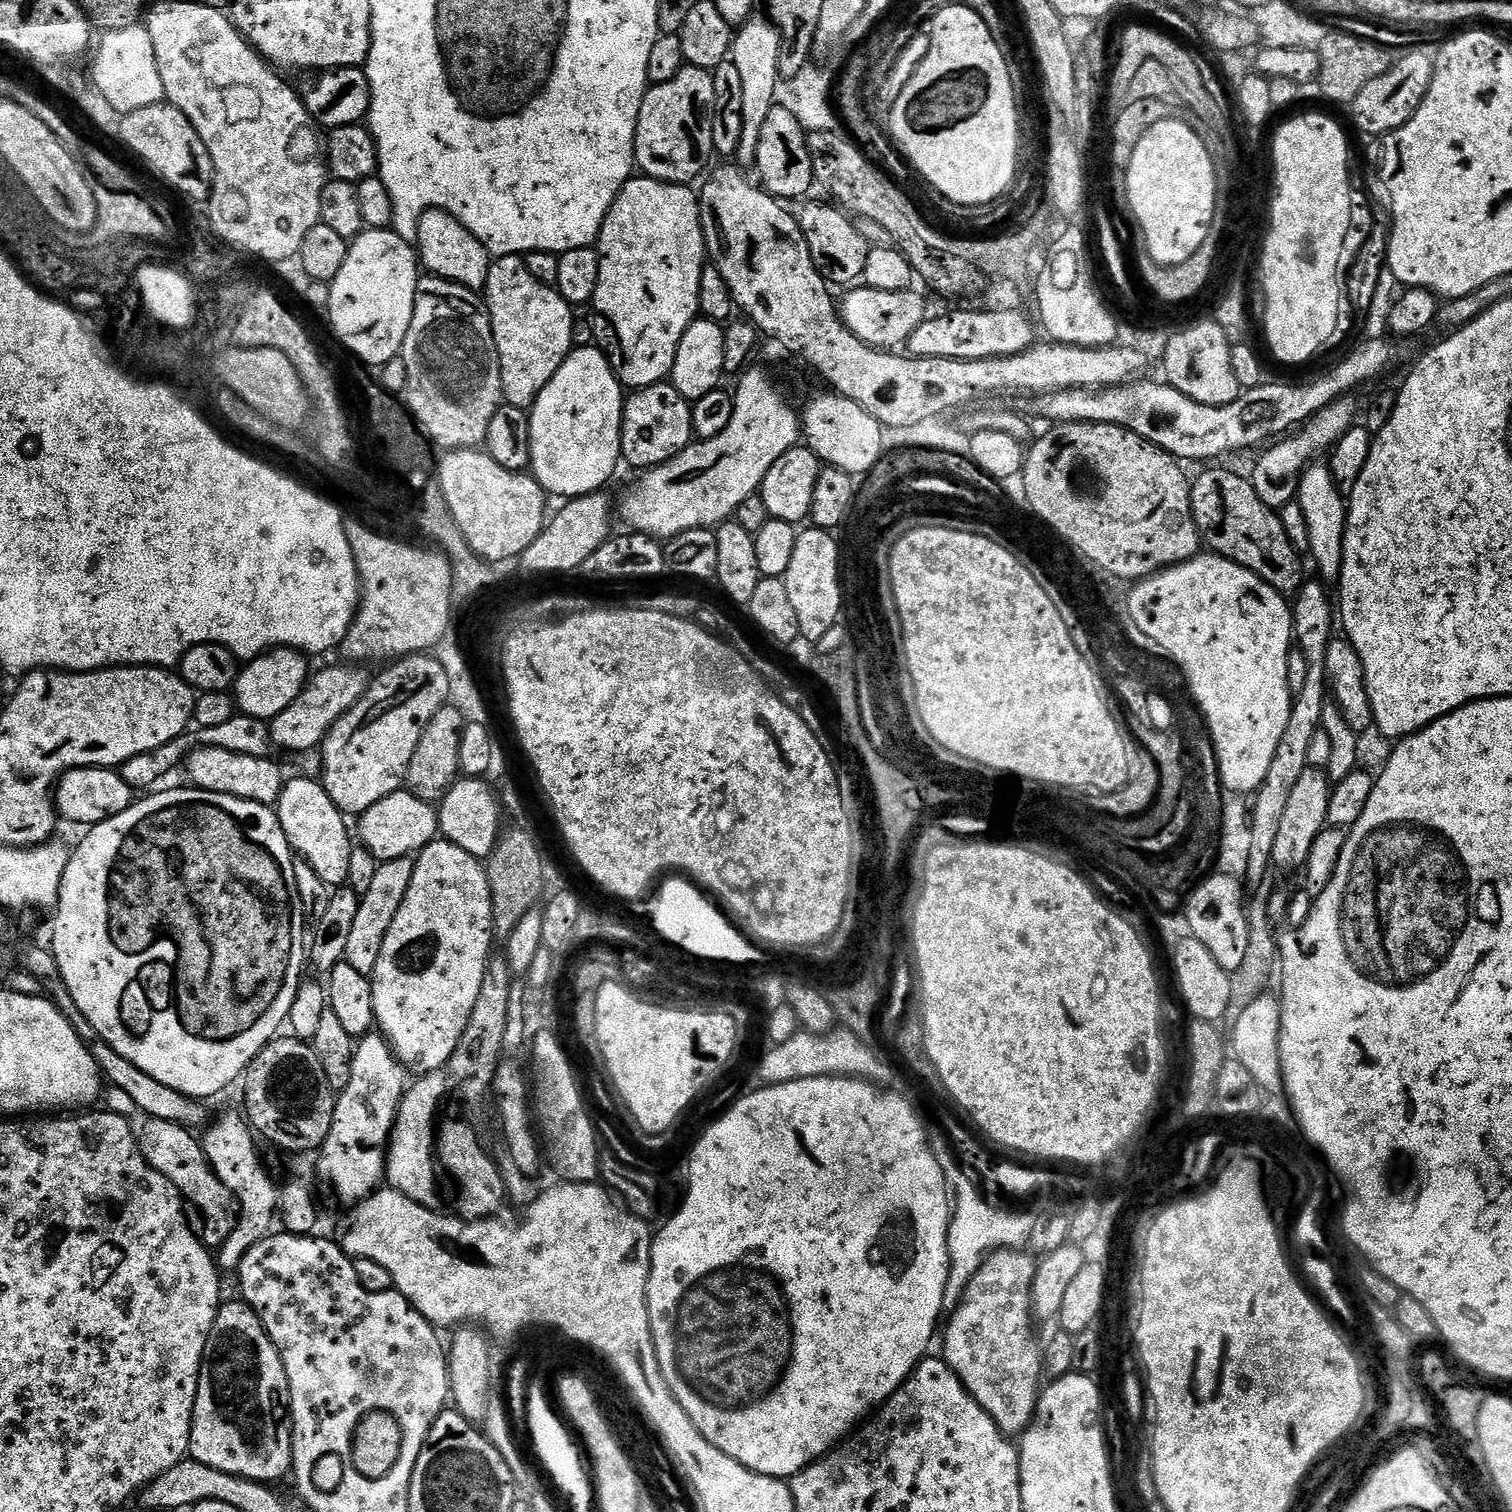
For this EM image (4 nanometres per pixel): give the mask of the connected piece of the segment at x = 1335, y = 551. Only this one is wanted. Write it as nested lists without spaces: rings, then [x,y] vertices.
[[[1313,462],[1304,469],[1300,477],[1300,490],[1298,493],[1298,503],[1302,506],[1302,514],[1306,514],[1306,526],[1310,528],[1310,546],[1307,555],[1312,556],[1316,563],[1319,579],[1325,582],[1339,581],[1340,571],[1342,570],[1342,558],[1344,557],[1344,527],[1348,521],[1348,509],[1345,497],[1341,489],[1336,487],[1332,480],[1332,472],[1328,469],[1327,463]]]

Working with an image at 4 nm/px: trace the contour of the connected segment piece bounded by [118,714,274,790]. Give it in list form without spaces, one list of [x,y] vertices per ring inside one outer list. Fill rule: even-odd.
[[[237,714],[230,718],[230,722],[221,722],[219,726],[199,729],[195,734],[197,735],[196,740],[192,734],[185,734],[166,742],[166,746],[158,746],[158,750],[146,750],[146,754],[134,754],[134,758],[130,758],[125,764],[120,765],[118,769],[120,777],[134,790],[140,790],[140,788],[148,788],[144,790],[155,789],[159,785],[156,783],[166,779],[179,764],[181,767],[198,745],[202,748],[230,750],[234,754],[246,754],[254,758],[271,757],[272,752],[274,752],[272,729],[269,721],[259,720],[253,716]]]

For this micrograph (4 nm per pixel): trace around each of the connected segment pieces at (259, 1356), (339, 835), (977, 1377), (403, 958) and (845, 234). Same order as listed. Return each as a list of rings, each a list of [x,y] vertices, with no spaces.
[[[235,1299],[229,1304],[221,1303],[210,1330],[194,1402],[190,1456],[206,1466],[214,1466],[214,1470],[271,1485],[276,1482],[272,1480],[280,1480],[292,1472],[290,1386],[282,1358],[258,1314],[243,1299]]]
[[[289,779],[284,785],[279,802],[274,805],[274,811],[280,819],[280,825],[293,853],[299,859],[310,862],[318,878],[322,878],[322,882],[326,882],[329,888],[335,890],[347,885],[354,836],[353,833],[352,836],[348,833],[349,821],[345,813],[341,812],[338,806],[334,806],[332,799],[319,787],[304,792],[302,781]]]
[[[1002,1248],[992,1253],[985,1260],[984,1264],[974,1274],[974,1278],[970,1278],[970,1282],[964,1291],[964,1297],[960,1300],[955,1308],[951,1309],[948,1325],[943,1325],[942,1336],[944,1332],[944,1352],[942,1358],[954,1370],[954,1374],[958,1374],[958,1378],[962,1382],[964,1389],[974,1398],[974,1402],[978,1402],[978,1406],[982,1406],[982,1410],[986,1410],[986,1414],[990,1414],[990,1418],[994,1418],[994,1422],[1009,1438],[1023,1437],[1024,1431],[1028,1429],[1032,1422],[1032,1415],[1036,1412],[1036,1402],[1040,1399],[1042,1391],[1042,1373],[1040,1370],[1040,1350],[1041,1341],[1036,1341],[1036,1332],[1032,1329],[1034,1325],[1034,1313],[1032,1311],[1032,1283],[1034,1282],[1034,1274],[1036,1273],[1037,1261],[1027,1251],[1017,1250],[1014,1248]]]
[[[443,838],[433,840],[415,857],[410,890],[406,890],[406,898],[402,898],[402,906],[398,906],[398,914],[394,914],[386,942],[382,942],[382,954],[378,954],[378,966],[374,966],[370,977],[379,1031],[409,1073],[434,1072],[454,1054],[462,1030],[466,1030],[466,1022],[470,1022],[474,1002],[478,1002],[492,940],[492,899],[487,867],[477,857],[466,854],[462,846],[454,846]]]
[[[827,203],[808,204],[798,212],[800,229],[806,238],[806,246],[810,250],[810,258],[814,266],[822,273],[829,285],[852,286],[864,275],[869,245],[866,238],[858,234],[853,221],[835,203]]]

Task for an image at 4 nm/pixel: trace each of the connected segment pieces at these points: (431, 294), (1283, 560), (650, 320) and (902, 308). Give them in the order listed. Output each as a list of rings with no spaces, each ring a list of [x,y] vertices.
[[[425,275],[416,287],[414,318],[410,318],[410,330],[406,330],[406,338],[403,346],[400,347],[399,359],[406,362],[406,390],[403,393],[406,397],[406,407],[411,412],[412,419],[419,424],[420,430],[425,437],[440,450],[455,450],[457,448],[479,449],[484,444],[486,430],[490,430],[490,418],[494,418],[496,411],[502,407],[500,359],[496,353],[496,343],[492,337],[492,323],[488,317],[487,303],[477,293],[471,292],[469,288],[463,288],[460,284],[455,284],[453,280],[441,280],[439,276]]]
[[[1208,466],[1200,477],[1190,484],[1190,506],[1200,539],[1208,544],[1217,556],[1224,556],[1238,566],[1250,570],[1262,582],[1282,594],[1295,594],[1301,586],[1300,576],[1301,553],[1290,546],[1286,530],[1280,521],[1277,509],[1266,506],[1258,498],[1251,479],[1247,475],[1239,476],[1228,468]]]
[[[651,178],[629,180],[602,222],[598,251],[598,286],[590,304],[612,327],[616,344],[606,348],[606,355],[616,376],[628,390],[667,381],[672,374],[682,334],[686,334],[700,310],[700,279],[706,266],[706,249],[704,232],[700,229],[697,193],[687,184],[667,184],[664,180]]]
[[[856,286],[845,292],[848,293],[845,294],[844,301],[839,301],[838,304],[840,319],[844,321],[844,326],[850,329],[863,344],[868,344],[877,350],[896,350],[899,349],[896,348],[899,344],[900,347],[907,345],[910,334],[914,334],[914,330],[918,330],[918,326],[922,326],[922,322],[929,315],[923,298],[912,288],[906,290],[874,290],[867,286]]]

